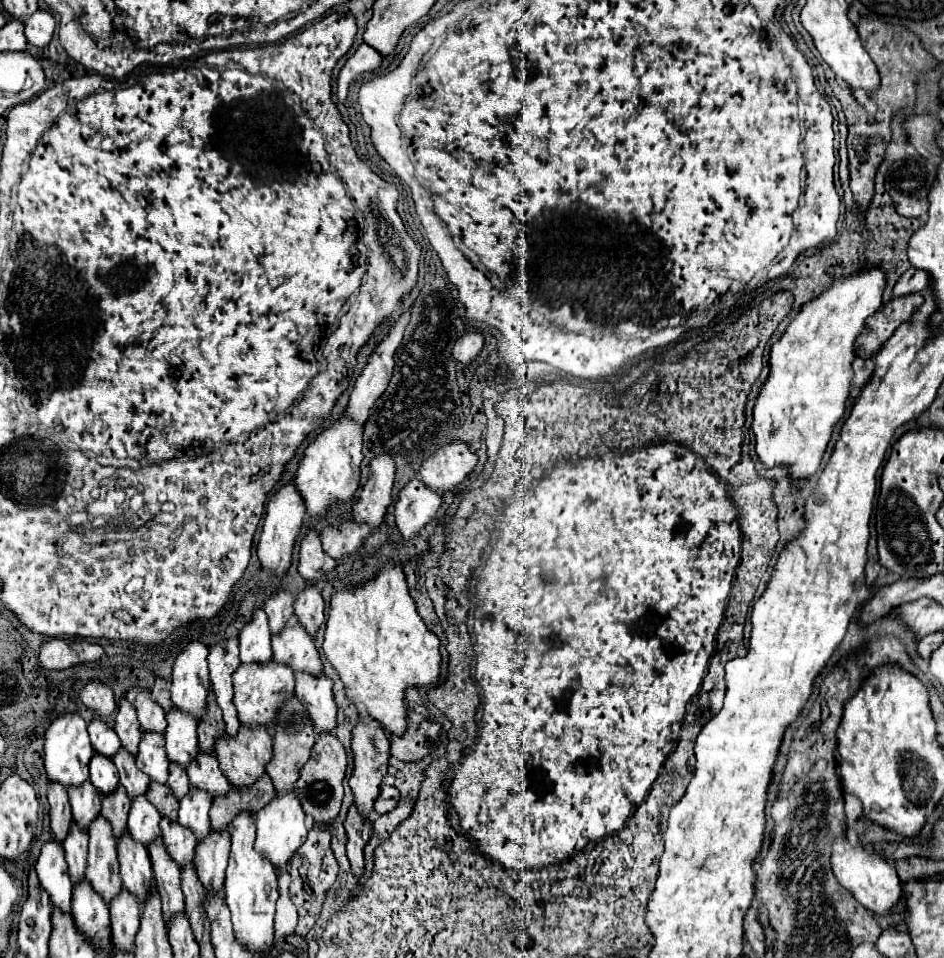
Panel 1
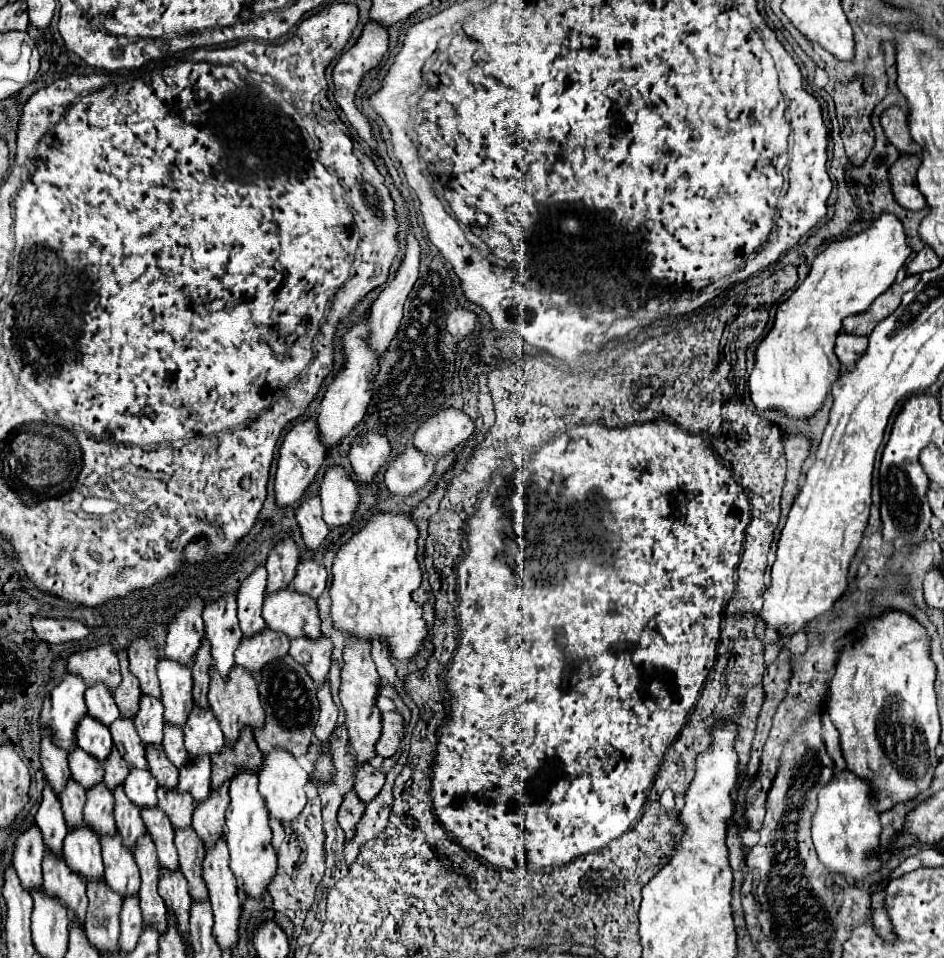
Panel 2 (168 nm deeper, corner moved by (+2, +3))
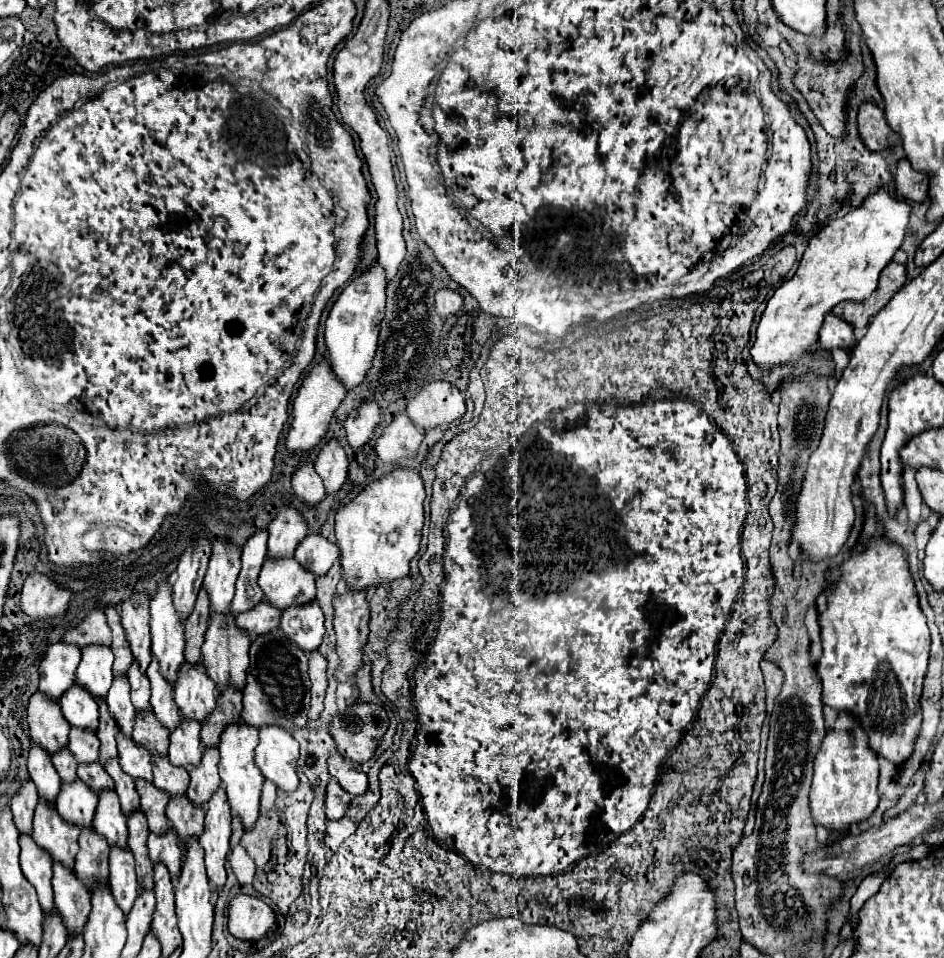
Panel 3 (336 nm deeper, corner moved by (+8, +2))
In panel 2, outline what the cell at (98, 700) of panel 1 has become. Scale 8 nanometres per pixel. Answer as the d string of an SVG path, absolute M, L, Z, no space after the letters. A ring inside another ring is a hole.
M102 642L100 646L94 646L94 648L88 648L84 652L74 652L68 656L68 670L72 672L78 672L84 680L86 680L86 686L90 684L96 684L96 682L104 682L112 692L116 692L118 684L120 684L120 662L116 658L116 652L112 648L110 642Z

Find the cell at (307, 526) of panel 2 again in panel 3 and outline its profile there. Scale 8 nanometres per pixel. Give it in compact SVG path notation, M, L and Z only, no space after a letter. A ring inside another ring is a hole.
M302 463L302 465L294 471L294 475L292 475L292 489L294 489L294 495L296 495L308 509L314 509L314 507L326 497L322 479L320 479L318 473L314 471L314 465L312 465L312 463Z

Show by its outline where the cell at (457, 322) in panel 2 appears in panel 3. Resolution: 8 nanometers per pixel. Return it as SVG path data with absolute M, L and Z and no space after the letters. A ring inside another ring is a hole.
M440 289L436 293L436 309L442 319L452 317L462 309L462 297L452 289Z

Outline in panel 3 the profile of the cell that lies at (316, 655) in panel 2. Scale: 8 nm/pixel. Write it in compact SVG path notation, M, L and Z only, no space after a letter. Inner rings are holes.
M314 601L314 605L302 605L302 609L286 609L286 613L282 613L280 629L306 655L318 651L326 633L324 615L318 607L318 601Z

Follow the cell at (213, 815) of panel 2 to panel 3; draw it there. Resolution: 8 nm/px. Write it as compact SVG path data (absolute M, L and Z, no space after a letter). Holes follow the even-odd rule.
M204 749L202 765L198 765L194 773L190 773L190 787L186 795L192 805L196 807L206 805L214 791L222 785L218 777L218 761L220 761L218 749Z

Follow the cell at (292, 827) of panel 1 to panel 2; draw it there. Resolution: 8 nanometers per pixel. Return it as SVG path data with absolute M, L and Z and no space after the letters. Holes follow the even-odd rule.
M274 748L272 752L264 754L262 758L262 768L258 770L260 778L260 794L266 800L266 808L270 816L280 818L282 822L292 822L298 818L302 808L306 806L306 794L304 794L304 784L308 782L308 772L298 764L298 760L284 748Z

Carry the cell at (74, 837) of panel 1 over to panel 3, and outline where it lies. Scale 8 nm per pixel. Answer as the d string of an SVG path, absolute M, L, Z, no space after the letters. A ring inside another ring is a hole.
M62 749L62 753L56 753L52 757L52 763L54 763L54 767L56 767L62 783L72 783L72 781L78 779L78 775L76 775L76 767L78 765L76 765L74 757L70 757L68 749Z

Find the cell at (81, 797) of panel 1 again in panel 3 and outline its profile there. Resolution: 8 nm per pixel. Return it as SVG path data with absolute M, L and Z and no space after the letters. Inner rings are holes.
M70 729L68 749L72 751L78 765L88 765L98 761L100 741L94 733L82 733L82 729Z

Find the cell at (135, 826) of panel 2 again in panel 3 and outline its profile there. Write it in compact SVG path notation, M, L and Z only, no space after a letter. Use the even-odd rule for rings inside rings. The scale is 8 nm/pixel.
M112 761L112 765L110 767L104 767L104 769L114 779L114 787L116 787L116 793L118 793L118 799L120 799L122 813L126 817L130 817L140 807L138 793L136 793L136 787L134 787L134 779L132 777L126 777L126 773L122 773L118 761Z

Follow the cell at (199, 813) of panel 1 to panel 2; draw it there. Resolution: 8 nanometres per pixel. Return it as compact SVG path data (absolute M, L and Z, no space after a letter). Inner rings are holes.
M190 760L180 768L180 792L190 792L196 802L206 800L210 794L210 760Z

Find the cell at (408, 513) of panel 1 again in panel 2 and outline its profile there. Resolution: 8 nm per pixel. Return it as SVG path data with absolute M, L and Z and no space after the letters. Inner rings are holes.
M406 446L402 454L398 454L386 474L384 482L392 494L408 496L412 492L418 492L432 476L434 472L434 458L424 456L416 446Z

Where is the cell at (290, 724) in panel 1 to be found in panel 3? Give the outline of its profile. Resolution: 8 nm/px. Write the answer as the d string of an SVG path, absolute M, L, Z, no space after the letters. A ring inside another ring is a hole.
M280 629L256 637L250 645L250 667L244 689L244 711L242 721L252 727L276 725L288 733L296 733L308 721L310 709L310 679L308 679L308 657L284 637Z

